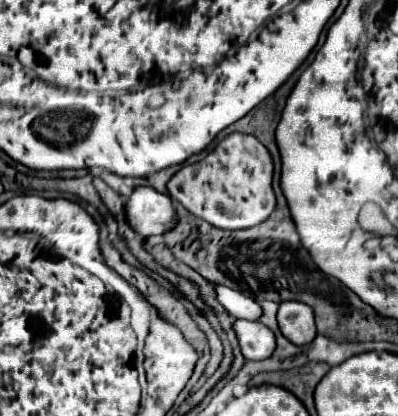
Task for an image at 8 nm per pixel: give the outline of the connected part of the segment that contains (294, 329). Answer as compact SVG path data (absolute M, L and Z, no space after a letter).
M284 301L278 309L278 325L286 339L296 345L306 345L316 337L316 323L312 309L300 301Z

